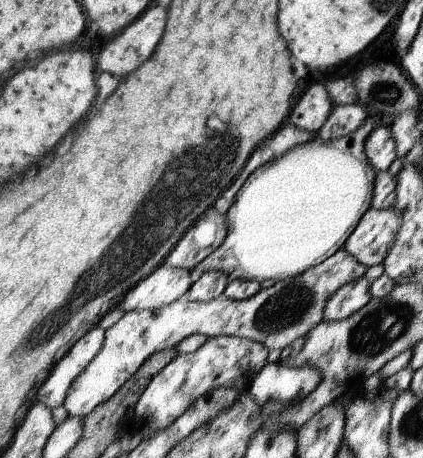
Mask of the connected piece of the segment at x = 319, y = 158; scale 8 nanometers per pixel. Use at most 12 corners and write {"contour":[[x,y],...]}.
{"contour":[[355,132],[296,145],[237,191],[196,266],[282,281],[332,257],[370,209]]}

